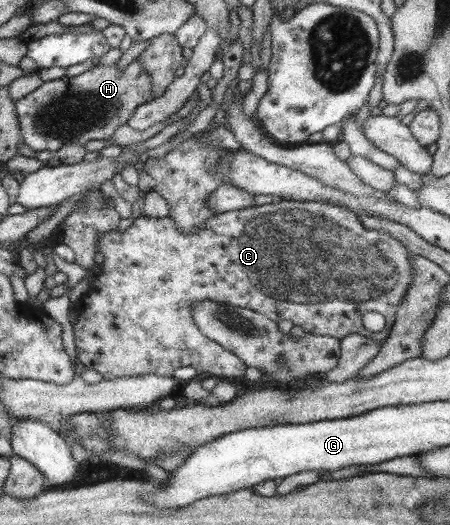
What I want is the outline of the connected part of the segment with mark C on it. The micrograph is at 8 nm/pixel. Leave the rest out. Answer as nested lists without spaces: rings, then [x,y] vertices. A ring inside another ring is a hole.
[[[282,199],[270,204],[252,205],[240,210],[231,210],[216,213],[211,220],[204,224],[202,229],[195,233],[185,233],[168,217],[152,218],[141,214],[131,226],[122,231],[108,231],[100,234],[99,251],[103,258],[99,273],[96,273],[82,299],[82,310],[78,312],[77,322],[73,324],[74,339],[77,349],[77,357],[86,369],[95,370],[105,380],[114,380],[120,377],[140,377],[145,375],[157,375],[173,380],[174,371],[178,368],[191,366],[196,372],[210,373],[214,377],[229,380],[242,380],[245,378],[247,364],[239,358],[235,352],[220,346],[212,338],[204,335],[200,328],[196,327],[195,316],[191,314],[191,306],[200,300],[213,300],[219,303],[228,303],[237,307],[258,311],[270,320],[279,323],[290,320],[295,326],[300,326],[305,333],[323,335],[326,337],[343,340],[350,334],[366,335],[367,338],[383,342],[391,334],[395,325],[395,314],[406,297],[407,290],[411,286],[411,252],[395,238],[392,238],[385,230],[368,230],[362,226],[359,218],[352,209],[330,204],[324,201],[294,201]],[[366,312],[379,312],[386,319],[386,328],[382,332],[372,333],[363,326],[362,315]]]

